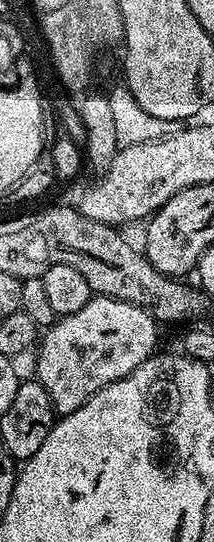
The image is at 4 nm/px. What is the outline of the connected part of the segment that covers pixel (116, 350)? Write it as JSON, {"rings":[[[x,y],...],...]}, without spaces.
{"rings":[[[93,295],[92,300],[86,302],[82,310],[78,310],[78,314],[59,317],[56,323],[39,337],[38,347],[34,352],[35,379],[39,380],[46,394],[50,394],[53,409],[60,416],[69,416],[71,412],[78,410],[78,406],[82,406],[90,397],[98,394],[98,390],[126,378],[134,370],[138,370],[142,362],[150,359],[157,351],[156,328],[158,329],[158,321],[146,310],[109,296]]]}

